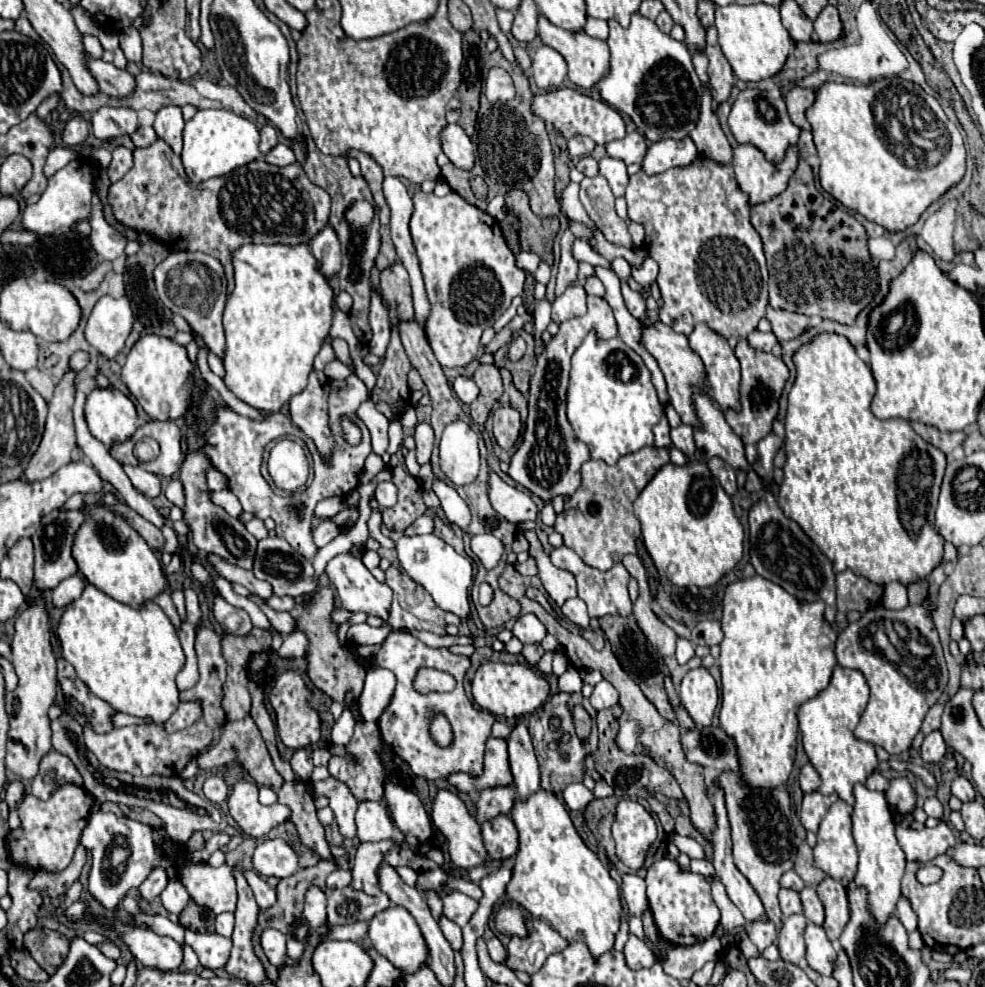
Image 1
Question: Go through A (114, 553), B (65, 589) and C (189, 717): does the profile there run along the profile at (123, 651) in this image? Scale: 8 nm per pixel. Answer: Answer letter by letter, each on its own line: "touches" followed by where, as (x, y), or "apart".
A: touches (116, 599)
B: touches (78, 598)
C: touches (172, 714)

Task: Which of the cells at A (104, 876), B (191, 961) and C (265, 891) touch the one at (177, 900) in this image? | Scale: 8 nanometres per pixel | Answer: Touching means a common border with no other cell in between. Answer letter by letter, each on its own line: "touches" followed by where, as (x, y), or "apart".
A: apart
B: apart
C: apart

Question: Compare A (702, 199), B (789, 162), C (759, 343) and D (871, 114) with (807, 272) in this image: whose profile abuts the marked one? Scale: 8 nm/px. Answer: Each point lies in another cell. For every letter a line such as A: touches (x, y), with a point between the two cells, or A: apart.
A: touches (763, 252)
B: touches (781, 191)
C: apart
D: touches (846, 209)

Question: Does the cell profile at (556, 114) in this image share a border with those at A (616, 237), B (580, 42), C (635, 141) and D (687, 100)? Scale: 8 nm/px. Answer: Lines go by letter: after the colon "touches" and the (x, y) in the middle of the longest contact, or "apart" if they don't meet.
A: apart
B: touches (576, 87)
C: touches (615, 139)
D: touches (611, 106)

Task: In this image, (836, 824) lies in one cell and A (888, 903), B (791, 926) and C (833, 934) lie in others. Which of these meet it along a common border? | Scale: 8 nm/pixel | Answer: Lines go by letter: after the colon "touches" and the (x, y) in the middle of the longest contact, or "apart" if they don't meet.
A: touches (854, 841)
B: apart
C: touches (837, 879)

